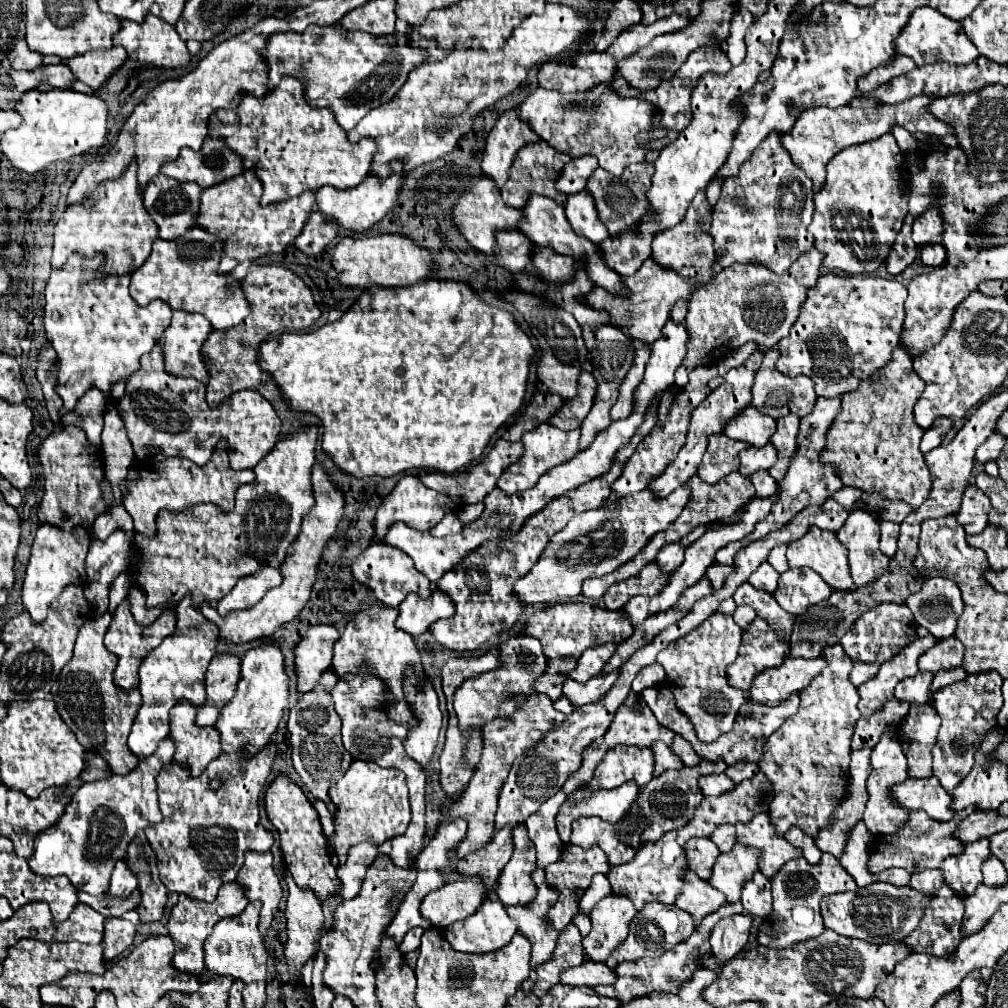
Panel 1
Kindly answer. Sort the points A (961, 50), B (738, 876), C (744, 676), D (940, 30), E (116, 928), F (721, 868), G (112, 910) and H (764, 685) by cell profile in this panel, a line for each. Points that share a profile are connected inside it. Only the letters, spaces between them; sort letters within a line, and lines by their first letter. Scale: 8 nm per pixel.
A D
B F
C
E
G
H

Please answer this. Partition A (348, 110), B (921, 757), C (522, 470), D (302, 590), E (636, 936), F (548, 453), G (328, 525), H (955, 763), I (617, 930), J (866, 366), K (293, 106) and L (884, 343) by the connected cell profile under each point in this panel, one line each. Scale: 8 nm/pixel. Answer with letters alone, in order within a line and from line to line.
A
B
C F
D G
E
H
I
J L
K

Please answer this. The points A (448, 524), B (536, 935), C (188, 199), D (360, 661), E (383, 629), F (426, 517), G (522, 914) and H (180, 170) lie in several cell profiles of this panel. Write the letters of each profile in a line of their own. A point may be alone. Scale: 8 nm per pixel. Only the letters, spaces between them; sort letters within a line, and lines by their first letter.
A
B G
C
D E
F
H

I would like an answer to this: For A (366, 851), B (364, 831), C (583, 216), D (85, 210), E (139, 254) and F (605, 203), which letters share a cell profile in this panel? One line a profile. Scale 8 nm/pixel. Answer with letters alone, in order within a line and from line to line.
A
B
C
D E
F

